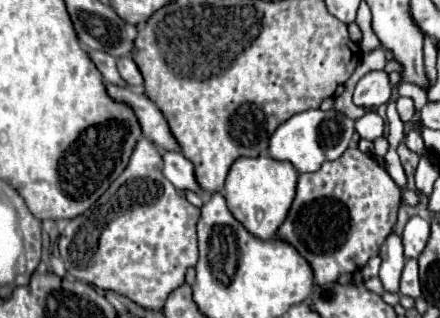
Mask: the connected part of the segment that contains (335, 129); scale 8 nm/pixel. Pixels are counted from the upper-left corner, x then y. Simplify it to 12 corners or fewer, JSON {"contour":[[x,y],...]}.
{"contour":[[310,109],[282,123],[268,143],[276,161],[314,173],[338,159],[354,121]]}

